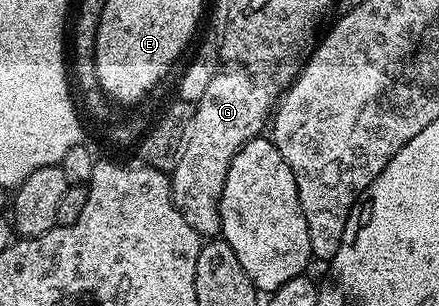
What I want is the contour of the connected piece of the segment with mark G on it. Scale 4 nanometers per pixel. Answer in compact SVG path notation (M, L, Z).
M223 68L213 76L201 100L194 103L195 115L189 120L189 128L185 128L179 158L169 174L177 212L201 236L220 233L219 197L225 188L229 164L233 164L233 156L244 144L264 133L277 102L273 87L255 86L243 70L246 69Z

